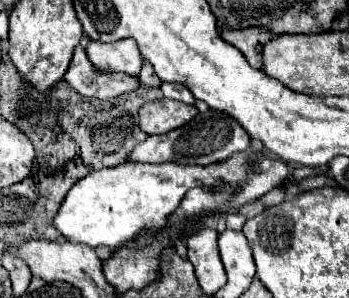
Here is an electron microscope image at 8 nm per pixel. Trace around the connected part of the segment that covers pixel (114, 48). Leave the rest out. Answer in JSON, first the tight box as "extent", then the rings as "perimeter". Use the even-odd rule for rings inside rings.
{"extent":[87,38,143,76],"perimeter":[[[131,38],[105,44],[105,42],[89,42],[87,46],[87,56],[99,70],[109,70],[109,72],[125,72],[131,76],[137,76],[143,58],[139,54],[139,48]]]}

